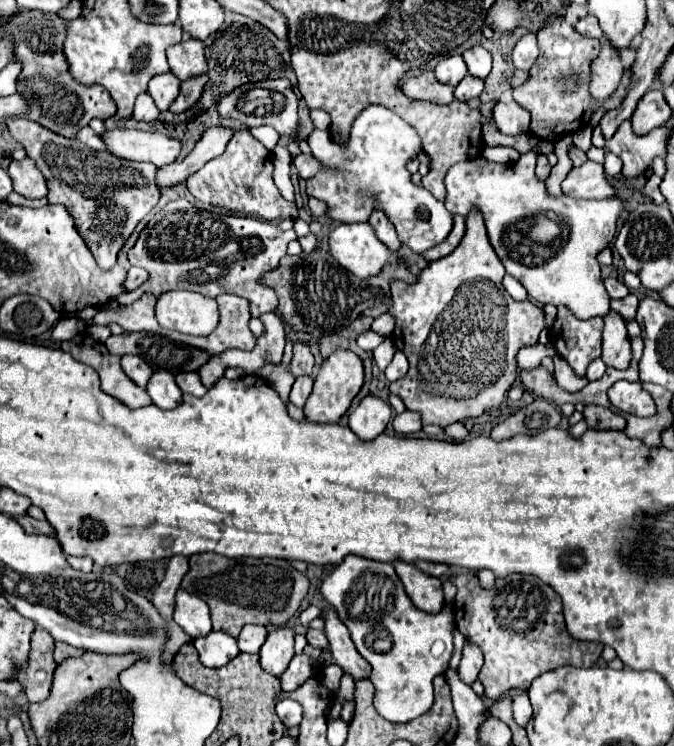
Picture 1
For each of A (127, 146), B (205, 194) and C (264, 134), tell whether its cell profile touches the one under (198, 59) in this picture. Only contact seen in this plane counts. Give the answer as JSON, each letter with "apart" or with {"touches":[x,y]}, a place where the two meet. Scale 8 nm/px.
{"A":"apart","B":"apart","C":"apart"}

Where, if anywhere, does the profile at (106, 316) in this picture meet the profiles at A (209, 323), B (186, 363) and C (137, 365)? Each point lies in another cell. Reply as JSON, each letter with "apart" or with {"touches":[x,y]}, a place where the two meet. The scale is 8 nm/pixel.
{"A":{"touches":[155,316]},"B":{"touches":[144,331]},"C":"apart"}

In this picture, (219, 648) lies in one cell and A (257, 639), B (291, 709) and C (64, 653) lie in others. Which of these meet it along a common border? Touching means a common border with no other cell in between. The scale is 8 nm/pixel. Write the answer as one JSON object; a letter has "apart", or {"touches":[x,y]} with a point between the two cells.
{"A":{"touches":[237,644]},"B":"apart","C":"apart"}

